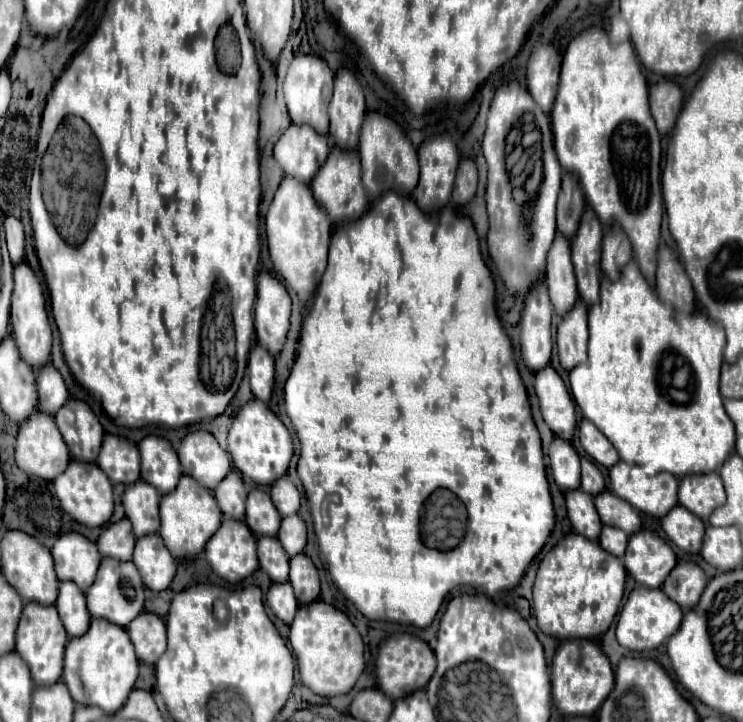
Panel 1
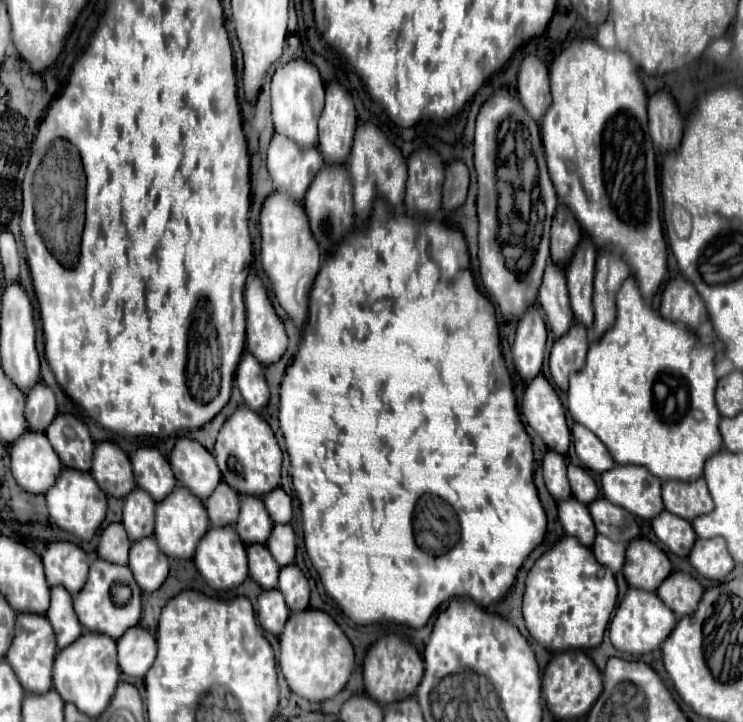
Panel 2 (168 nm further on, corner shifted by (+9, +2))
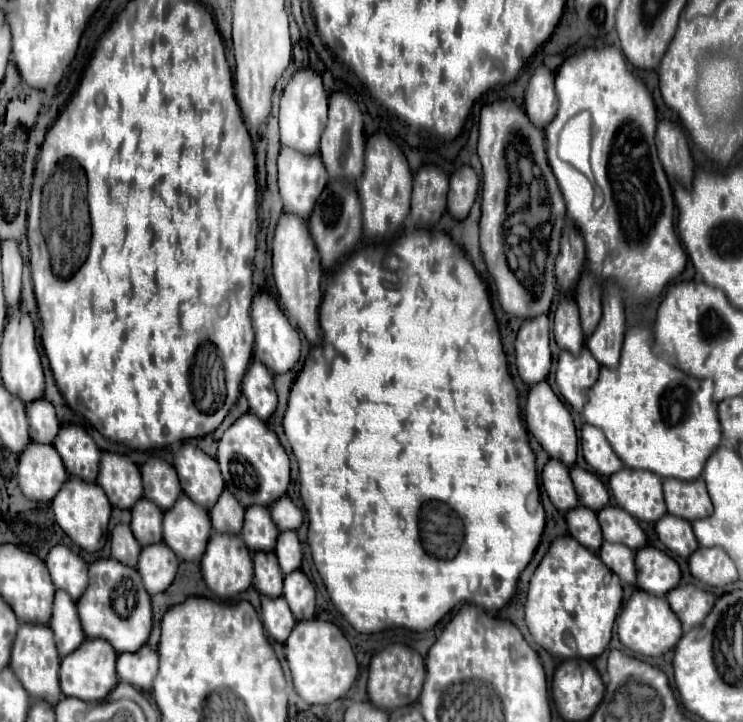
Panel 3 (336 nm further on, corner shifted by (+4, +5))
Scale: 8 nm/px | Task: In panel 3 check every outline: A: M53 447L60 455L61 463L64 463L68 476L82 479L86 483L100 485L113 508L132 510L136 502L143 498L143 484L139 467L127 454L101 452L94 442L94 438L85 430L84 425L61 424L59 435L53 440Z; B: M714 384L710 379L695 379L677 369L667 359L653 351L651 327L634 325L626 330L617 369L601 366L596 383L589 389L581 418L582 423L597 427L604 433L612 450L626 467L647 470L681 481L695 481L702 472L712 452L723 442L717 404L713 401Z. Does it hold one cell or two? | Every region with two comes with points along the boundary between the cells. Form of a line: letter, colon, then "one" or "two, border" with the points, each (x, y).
A: two, border (101, 452), (98, 473), (96, 475), (97, 482)
B: one

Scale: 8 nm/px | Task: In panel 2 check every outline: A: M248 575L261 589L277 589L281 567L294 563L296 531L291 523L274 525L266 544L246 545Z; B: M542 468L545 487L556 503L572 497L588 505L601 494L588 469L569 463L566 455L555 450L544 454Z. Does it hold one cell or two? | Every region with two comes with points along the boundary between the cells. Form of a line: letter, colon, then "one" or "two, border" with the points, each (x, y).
A: two, border (266, 544), (266, 548), (275, 562), (282, 566)
B: two, border (568, 462), (567, 481), (572, 496)

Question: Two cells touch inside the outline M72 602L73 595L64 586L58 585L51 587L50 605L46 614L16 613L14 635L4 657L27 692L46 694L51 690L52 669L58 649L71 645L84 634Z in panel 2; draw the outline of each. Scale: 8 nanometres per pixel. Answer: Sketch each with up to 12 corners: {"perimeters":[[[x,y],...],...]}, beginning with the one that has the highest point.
{"perimeters":[[[51,587],[44,615],[51,622],[58,649],[84,634],[75,615],[73,595]],[[16,613],[5,660],[46,694],[58,653],[44,614]]]}

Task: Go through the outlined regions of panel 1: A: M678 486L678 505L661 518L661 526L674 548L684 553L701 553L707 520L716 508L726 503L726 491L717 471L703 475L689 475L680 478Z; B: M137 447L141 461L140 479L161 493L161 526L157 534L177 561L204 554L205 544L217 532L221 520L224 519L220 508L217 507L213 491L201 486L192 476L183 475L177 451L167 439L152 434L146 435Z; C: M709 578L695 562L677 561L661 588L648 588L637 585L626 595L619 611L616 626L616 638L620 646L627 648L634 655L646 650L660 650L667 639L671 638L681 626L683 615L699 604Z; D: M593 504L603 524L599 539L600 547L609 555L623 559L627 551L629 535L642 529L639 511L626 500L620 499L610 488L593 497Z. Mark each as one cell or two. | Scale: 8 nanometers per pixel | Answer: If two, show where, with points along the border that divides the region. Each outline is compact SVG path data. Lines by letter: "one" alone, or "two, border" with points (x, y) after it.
A: two, border (678, 505), (682, 505), (706, 523)
B: two, border (182, 474), (174, 489), (161, 497)
C: two, border (661, 588), (672, 600), (684, 613)
D: two, border (603, 525), (618, 527), (628, 535)

